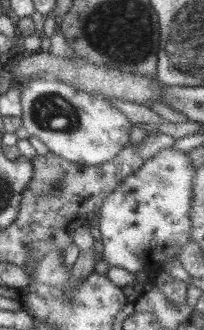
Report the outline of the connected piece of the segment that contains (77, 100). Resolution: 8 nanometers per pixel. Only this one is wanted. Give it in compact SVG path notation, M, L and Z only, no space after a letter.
M47 76L29 79L28 84L22 88L21 120L29 135L38 137L42 143L46 144L50 152L68 161L89 166L112 161L123 146L130 143L133 127L130 119L120 109L116 109L106 97L77 90L68 83Z

